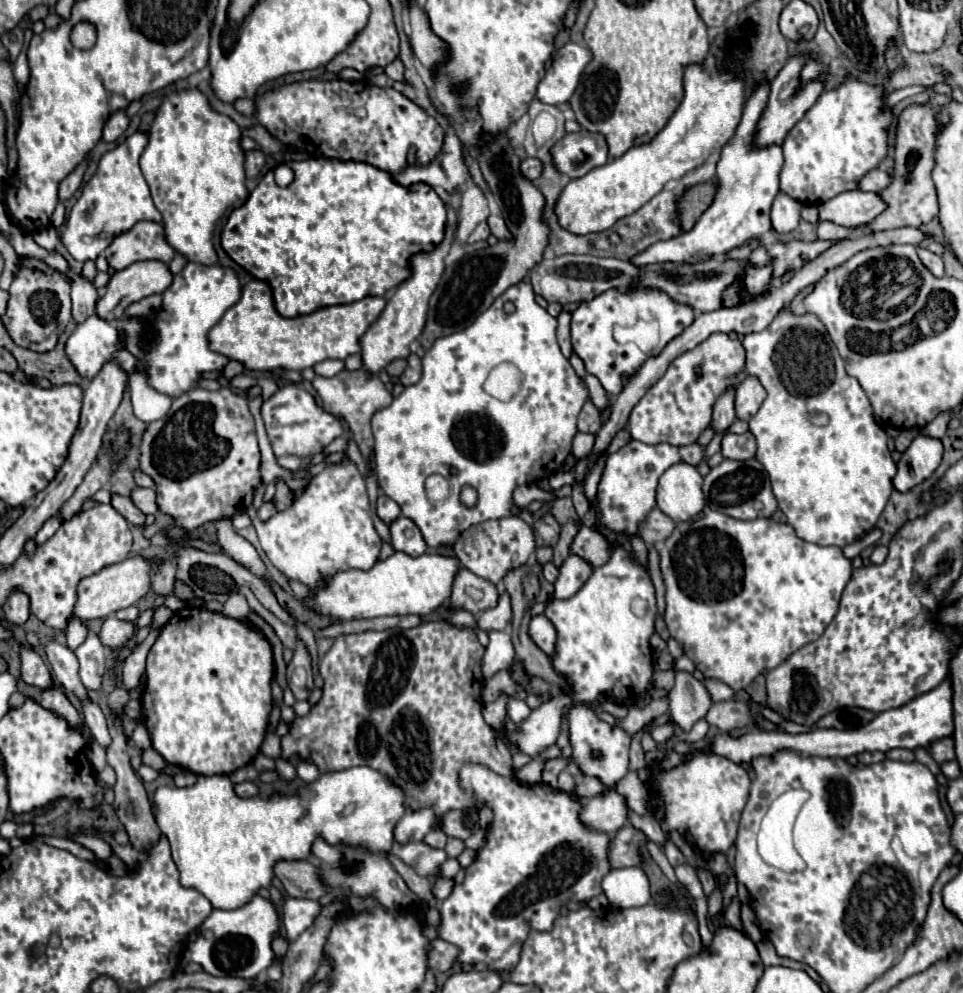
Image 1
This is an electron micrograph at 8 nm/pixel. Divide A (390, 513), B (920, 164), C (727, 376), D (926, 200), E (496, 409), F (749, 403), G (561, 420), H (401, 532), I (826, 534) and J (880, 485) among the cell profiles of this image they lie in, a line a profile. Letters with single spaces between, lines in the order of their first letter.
A
B D
C
E G
F
H
I J

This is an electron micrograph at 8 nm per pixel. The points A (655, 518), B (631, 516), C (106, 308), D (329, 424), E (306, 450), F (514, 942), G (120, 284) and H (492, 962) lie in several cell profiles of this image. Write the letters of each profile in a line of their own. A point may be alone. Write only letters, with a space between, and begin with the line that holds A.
A
B
C G
D E
F H

